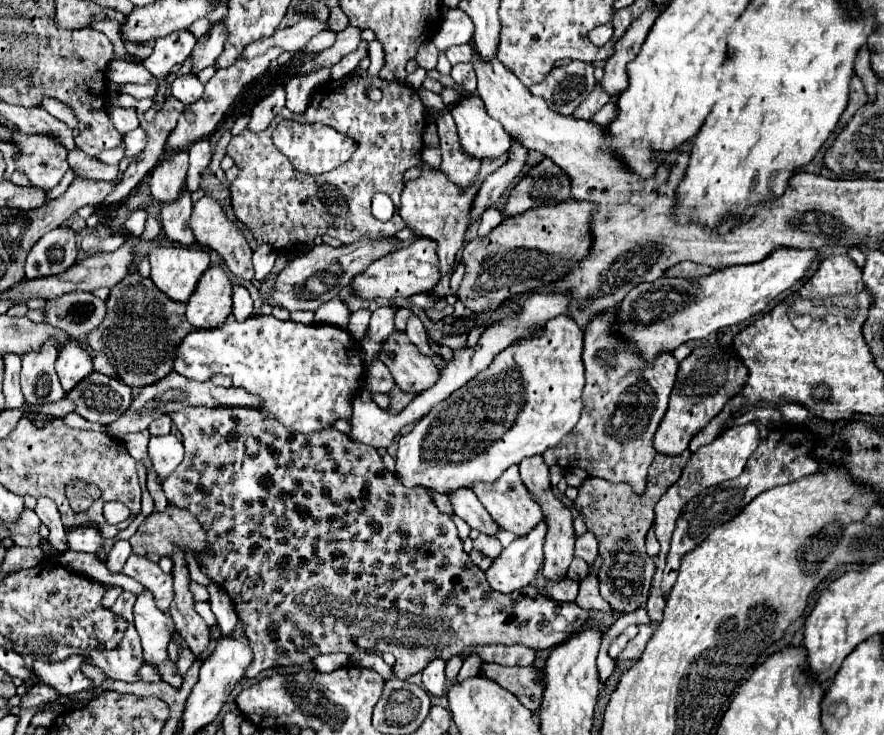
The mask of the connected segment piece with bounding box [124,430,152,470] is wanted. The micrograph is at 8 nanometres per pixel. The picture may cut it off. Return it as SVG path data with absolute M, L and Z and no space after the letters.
M148 430L138 432L138 434L128 434L128 436L124 438L124 444L126 444L130 456L132 456L134 460L140 460L140 462L146 466L146 470L152 468L152 466L150 466L150 460L148 460L148 454L146 454L148 440L150 440L150 432L148 432Z

